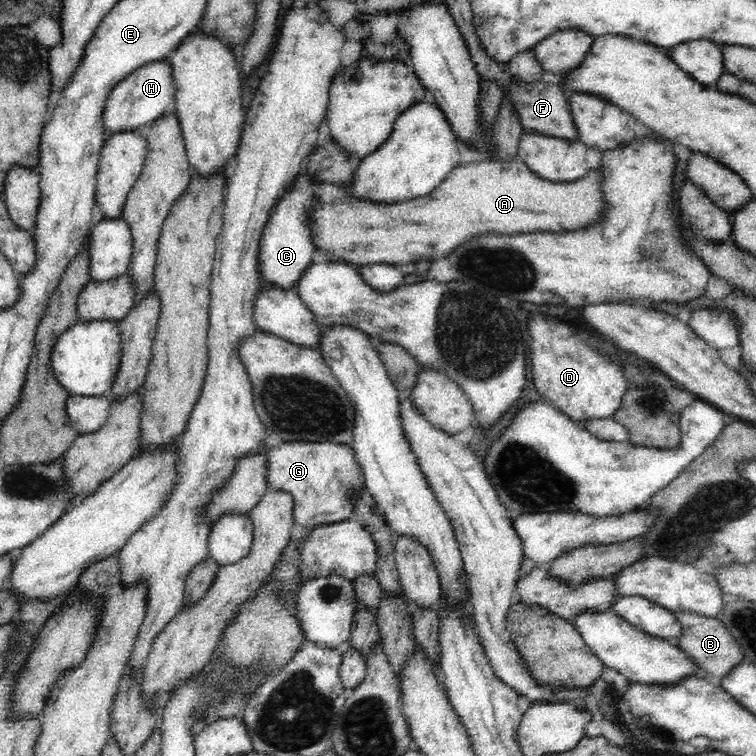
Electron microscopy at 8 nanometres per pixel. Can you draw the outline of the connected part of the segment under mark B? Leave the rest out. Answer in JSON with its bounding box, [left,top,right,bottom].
[675,612,744,678]

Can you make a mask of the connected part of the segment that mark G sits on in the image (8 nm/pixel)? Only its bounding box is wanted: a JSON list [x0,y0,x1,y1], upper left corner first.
[265,442,365,528]

